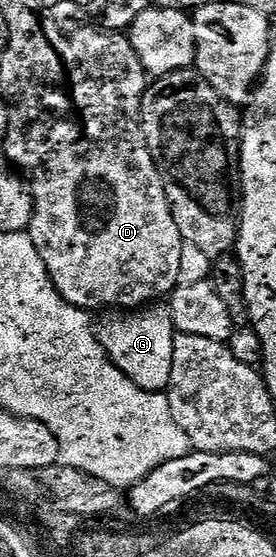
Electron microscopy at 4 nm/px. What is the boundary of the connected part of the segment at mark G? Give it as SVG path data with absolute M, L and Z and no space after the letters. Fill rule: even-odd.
M162 306L149 310L114 310L106 314L111 316L104 317L96 324L96 335L100 346L106 351L106 357L145 392L162 392L165 389L174 353L174 323L170 320L169 311L165 307L158 307Z

